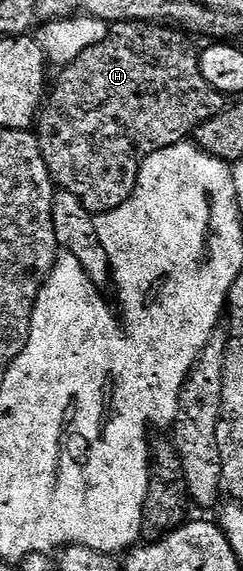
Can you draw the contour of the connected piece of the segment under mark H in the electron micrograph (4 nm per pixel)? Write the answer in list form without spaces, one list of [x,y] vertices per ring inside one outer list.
[[[118,22],[109,29],[108,35],[101,43],[94,44],[93,47],[86,49],[86,52],[82,52],[73,63],[59,71],[60,79],[57,80],[56,87],[54,87],[54,82],[50,93],[47,95],[38,115],[34,133],[40,140],[40,151],[46,160],[46,168],[50,172],[53,183],[59,189],[78,196],[78,200],[82,200],[82,208],[86,208],[94,216],[111,214],[122,204],[126,204],[126,200],[130,200],[130,196],[138,184],[138,172],[151,154],[162,148],[177,146],[178,143],[185,141],[189,136],[195,135],[198,124],[206,124],[206,120],[218,116],[226,108],[225,95],[217,92],[210,84],[206,84],[206,78],[202,76],[202,68],[200,67],[200,50],[191,41],[195,42],[187,33],[181,32],[168,24]]]

